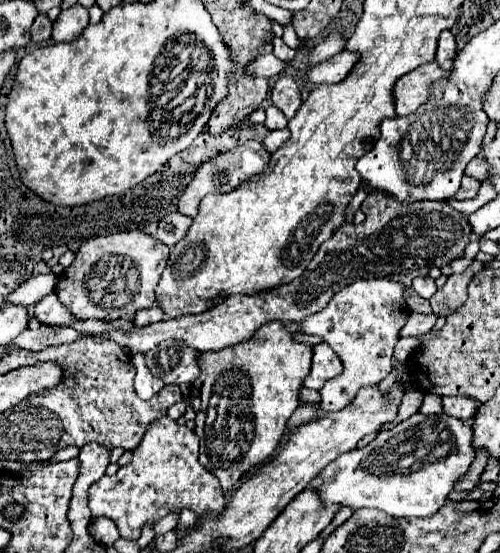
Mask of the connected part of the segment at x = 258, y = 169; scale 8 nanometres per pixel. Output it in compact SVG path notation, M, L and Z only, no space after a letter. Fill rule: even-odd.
M247 141L247 143L243 143L243 145L233 147L231 151L225 151L225 153L221 153L221 155L217 155L217 157L205 161L205 163L201 163L201 167L195 171L191 183L185 187L183 195L179 197L179 205L177 205L179 213L183 213L183 215L187 215L187 217L195 217L197 205L199 205L199 201L201 201L205 195L231 191L233 187L237 187L237 185L241 183L241 175L243 175L245 179L251 179L253 175L263 173L263 171L267 169L267 165L269 165L269 159L271 159L271 153L265 151L259 141Z

